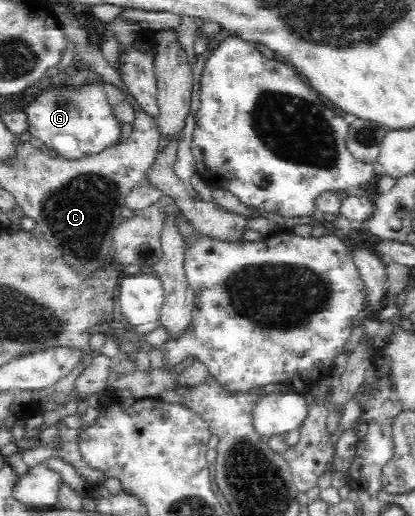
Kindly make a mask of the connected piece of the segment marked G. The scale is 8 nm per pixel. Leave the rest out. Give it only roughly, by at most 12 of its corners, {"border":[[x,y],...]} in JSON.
{"border":[[103,83],[45,87],[32,142],[79,161],[121,144]]}

